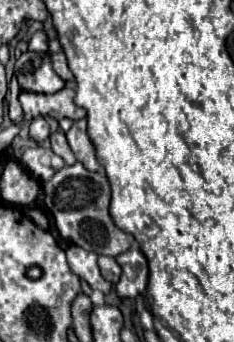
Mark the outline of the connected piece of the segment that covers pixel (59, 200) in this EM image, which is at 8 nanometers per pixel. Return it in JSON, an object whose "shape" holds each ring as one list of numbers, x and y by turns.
{"shape":[[82,163,66,165,50,181,44,183,44,195,46,195,44,205,52,213,56,229,64,239,74,241,78,247,82,247,86,251,94,251,96,255,110,255,110,257,116,257,118,253,124,253,126,249,132,247,134,237,130,233,124,233,122,229,118,229,110,217,110,211,108,211,110,209,110,183,104,173,88,171]]}

